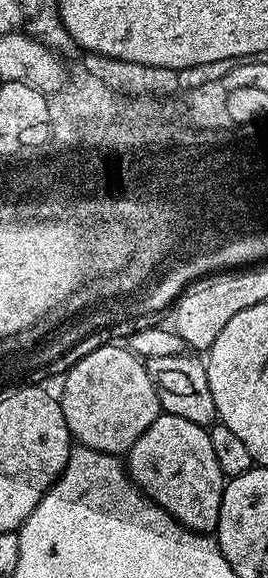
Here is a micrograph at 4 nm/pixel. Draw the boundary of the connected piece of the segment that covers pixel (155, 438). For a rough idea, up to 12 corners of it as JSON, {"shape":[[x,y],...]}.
{"shape":[[159,413],[130,481],[181,526],[217,531],[227,479],[207,427]]}

